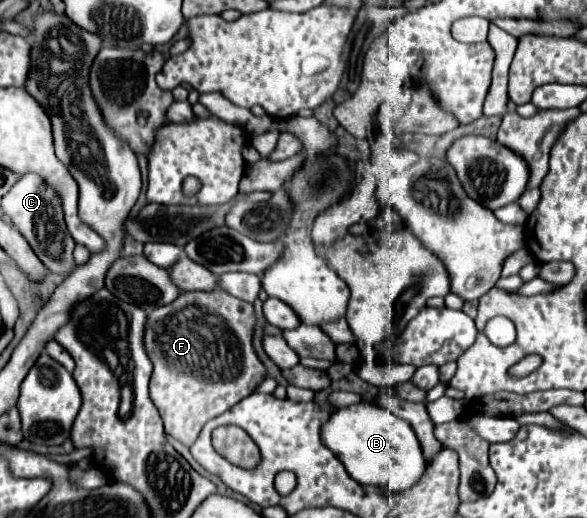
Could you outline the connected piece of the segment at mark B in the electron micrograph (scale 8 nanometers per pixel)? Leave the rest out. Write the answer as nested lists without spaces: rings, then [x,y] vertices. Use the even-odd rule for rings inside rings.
[[[361,401],[333,411],[323,423],[321,435],[323,445],[335,453],[347,473],[361,485],[381,485],[399,493],[413,487],[425,471],[425,459],[411,425],[379,405]]]

